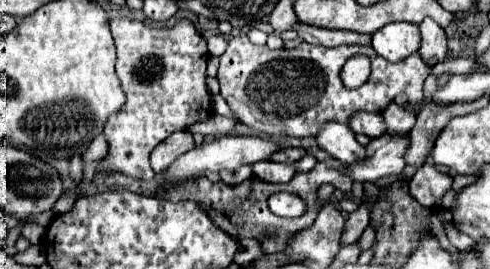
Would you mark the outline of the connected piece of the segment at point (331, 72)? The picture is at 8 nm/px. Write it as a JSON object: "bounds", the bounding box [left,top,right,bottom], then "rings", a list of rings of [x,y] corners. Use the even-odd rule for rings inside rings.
{"bounds":[221,36,431,136],"rings":[[[247,36],[229,38],[229,46],[221,56],[221,96],[227,100],[233,116],[263,136],[317,136],[325,122],[349,124],[355,112],[383,112],[399,94],[407,94],[411,104],[423,98],[423,82],[431,72],[419,54],[397,64],[381,58],[373,46],[337,46],[323,48],[301,42],[297,48],[271,50],[255,46]],[[365,54],[371,60],[369,80],[355,90],[343,86],[341,68],[355,56]]]}

